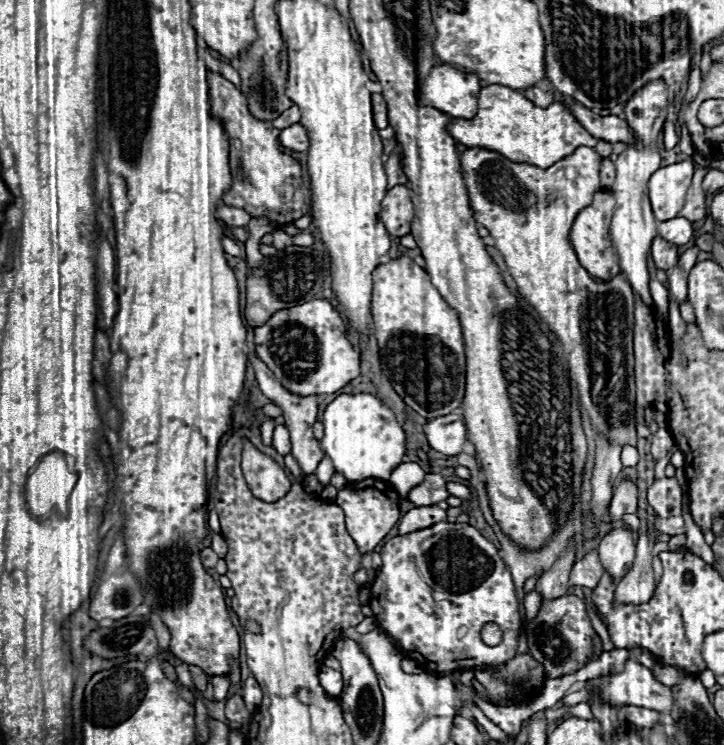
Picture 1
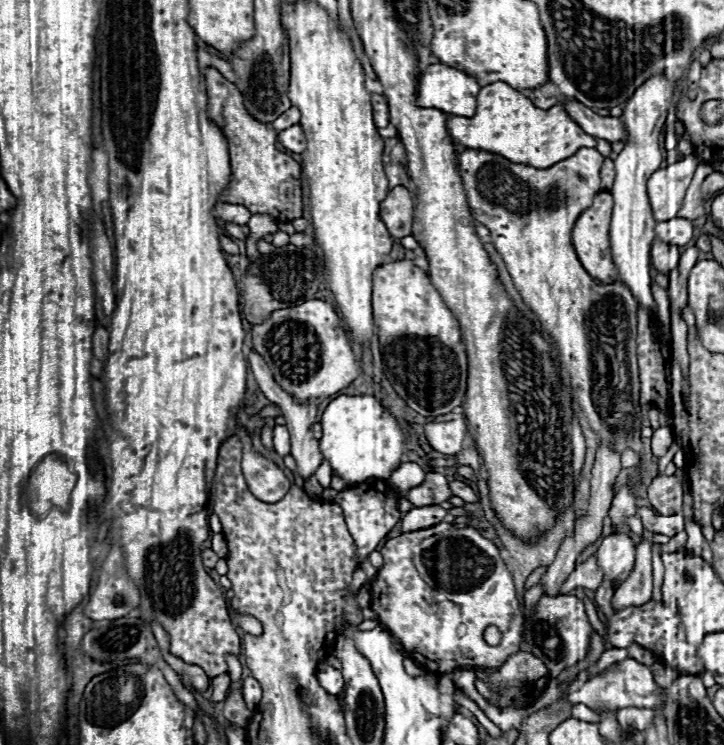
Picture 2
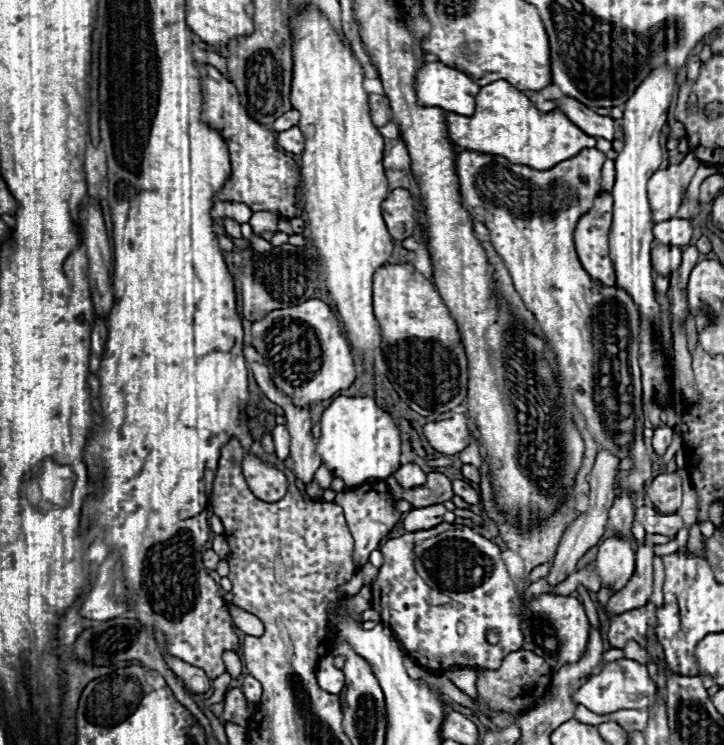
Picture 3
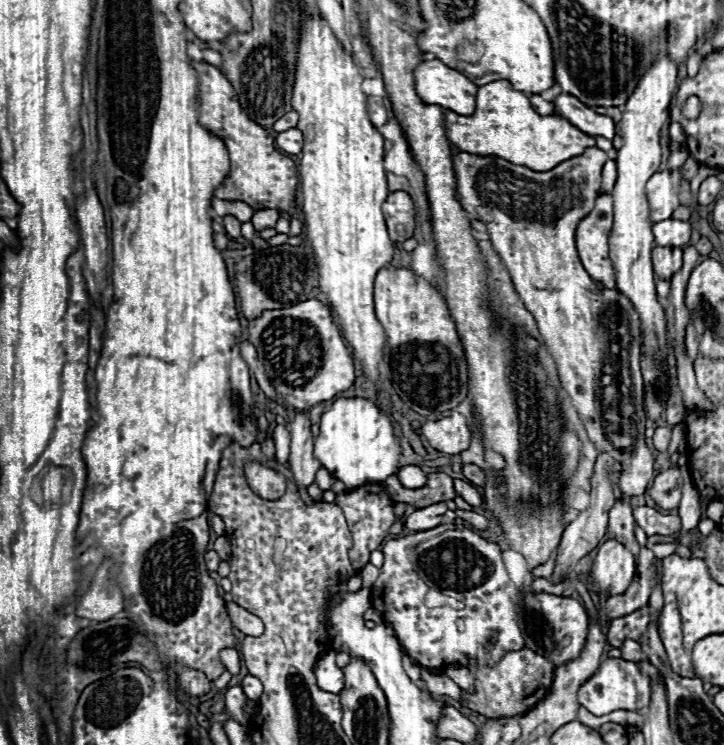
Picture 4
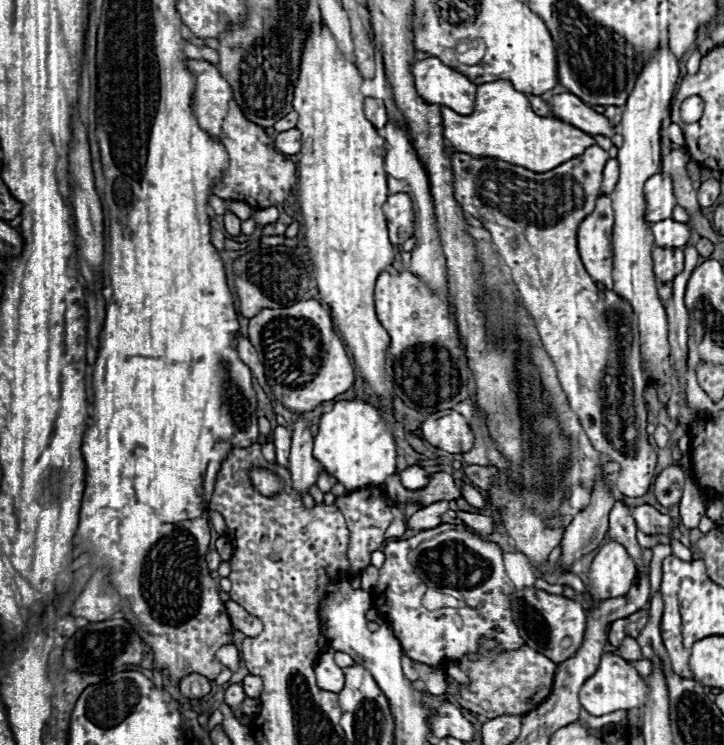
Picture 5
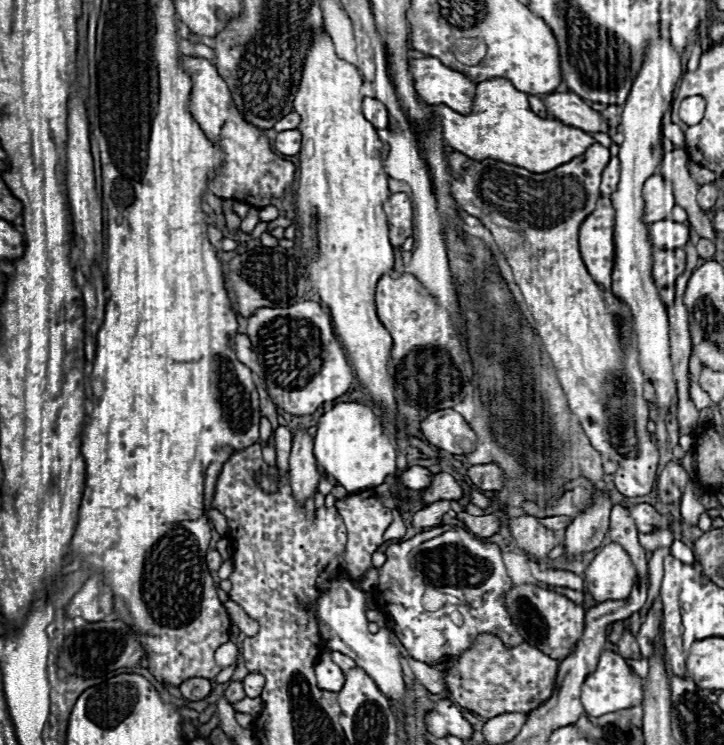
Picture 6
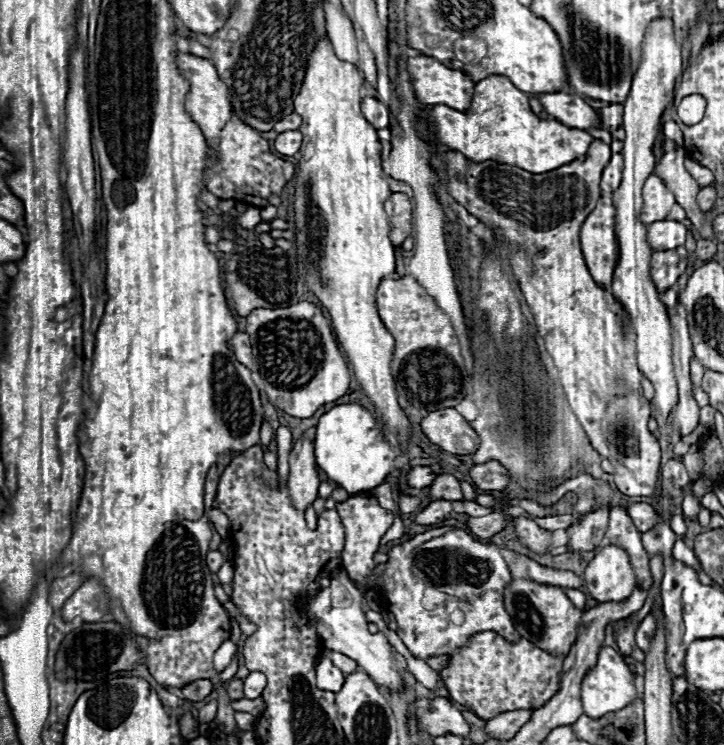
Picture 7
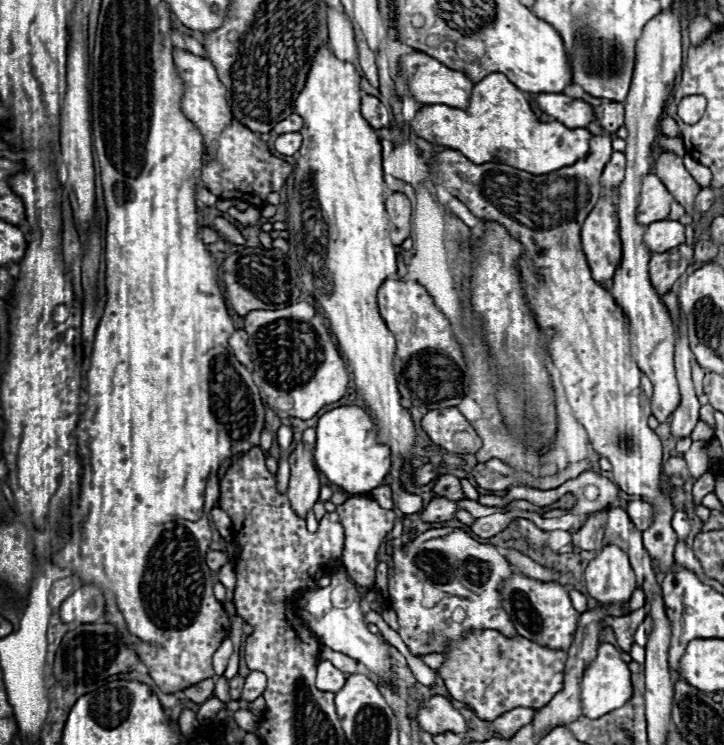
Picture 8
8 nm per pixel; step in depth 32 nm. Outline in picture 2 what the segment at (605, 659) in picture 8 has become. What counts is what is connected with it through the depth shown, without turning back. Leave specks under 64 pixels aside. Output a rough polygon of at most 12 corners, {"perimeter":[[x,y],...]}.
{"perimeter":[[632,658],[608,666],[568,700],[590,710],[668,704]]}

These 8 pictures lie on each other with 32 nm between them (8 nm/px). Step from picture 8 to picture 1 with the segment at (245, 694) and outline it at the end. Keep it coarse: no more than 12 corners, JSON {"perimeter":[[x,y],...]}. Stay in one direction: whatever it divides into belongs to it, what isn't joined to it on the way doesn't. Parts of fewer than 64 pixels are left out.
{"perimeter":[[252,676],[242,686],[246,708],[258,708],[262,690]]}

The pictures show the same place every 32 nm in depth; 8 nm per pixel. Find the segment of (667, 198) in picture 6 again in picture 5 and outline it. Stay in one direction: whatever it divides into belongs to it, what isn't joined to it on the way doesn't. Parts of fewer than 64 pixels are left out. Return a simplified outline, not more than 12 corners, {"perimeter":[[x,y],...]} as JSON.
{"perimeter":[[654,174],[644,184],[646,220],[672,216],[672,180]]}

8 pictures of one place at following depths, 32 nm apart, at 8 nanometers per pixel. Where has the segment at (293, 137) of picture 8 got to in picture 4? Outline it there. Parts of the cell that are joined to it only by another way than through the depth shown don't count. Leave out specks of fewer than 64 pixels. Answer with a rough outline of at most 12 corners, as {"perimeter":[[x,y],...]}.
{"perimeter":[[298,128],[276,134],[276,146],[282,152],[298,154],[302,134]]}

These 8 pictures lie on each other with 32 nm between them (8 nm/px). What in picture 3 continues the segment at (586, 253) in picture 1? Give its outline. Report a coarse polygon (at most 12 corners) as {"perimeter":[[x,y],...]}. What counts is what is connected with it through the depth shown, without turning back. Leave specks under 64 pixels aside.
{"perimeter":[[612,196],[594,200],[574,230],[586,272],[614,286],[608,258]]}

